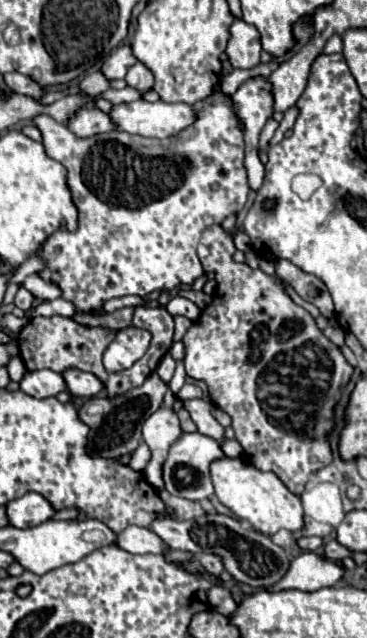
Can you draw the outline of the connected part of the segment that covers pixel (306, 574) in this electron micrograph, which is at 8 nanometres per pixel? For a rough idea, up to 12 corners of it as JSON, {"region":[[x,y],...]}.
{"region":[[302,551],[272,587],[244,591],[318,591],[334,587],[344,567]]}

